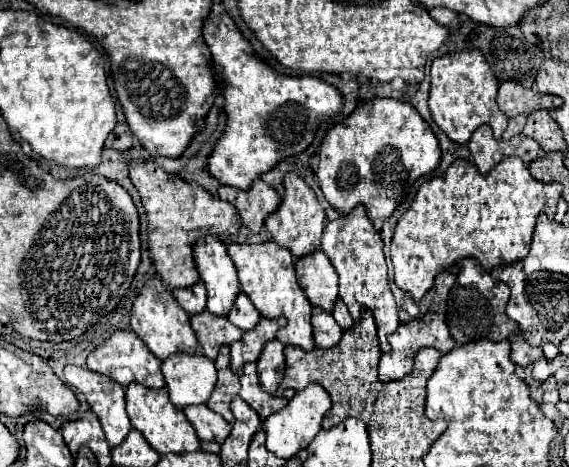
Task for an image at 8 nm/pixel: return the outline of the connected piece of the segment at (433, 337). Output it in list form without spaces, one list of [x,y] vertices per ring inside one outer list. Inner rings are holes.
[[[440,271],[436,275],[436,295],[434,295],[434,307],[424,315],[424,317],[416,317],[410,321],[402,321],[398,331],[394,335],[390,335],[390,351],[384,353],[380,357],[378,363],[378,377],[382,381],[394,381],[394,379],[402,379],[404,375],[408,375],[412,371],[414,365],[414,357],[418,353],[420,347],[436,347],[440,353],[448,353],[454,347],[454,339],[448,335],[448,327],[444,323],[444,313],[446,313],[446,295],[450,285],[454,283],[456,275],[450,271]]]

